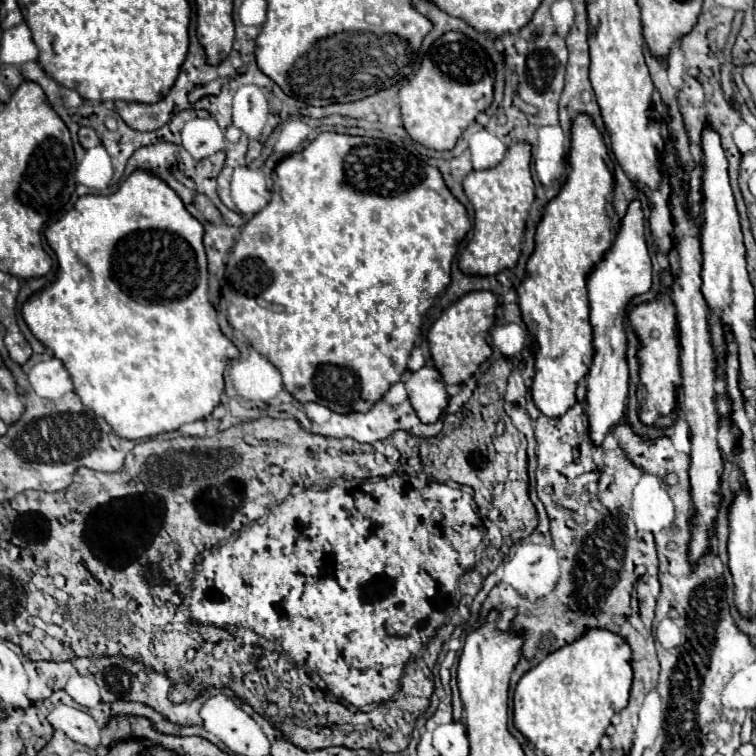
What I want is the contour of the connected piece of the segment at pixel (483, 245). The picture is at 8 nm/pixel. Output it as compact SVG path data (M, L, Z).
M514 143L508 147L500 165L472 171L464 177L464 193L474 207L474 235L458 265L468 275L496 275L516 265L522 249L526 217L534 203L534 181L530 173L530 145Z

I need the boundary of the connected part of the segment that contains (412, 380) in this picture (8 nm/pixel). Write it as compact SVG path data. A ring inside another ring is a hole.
M424 365L410 373L404 385L418 419L422 423L436 423L448 407L446 385L442 383L440 373L432 365Z

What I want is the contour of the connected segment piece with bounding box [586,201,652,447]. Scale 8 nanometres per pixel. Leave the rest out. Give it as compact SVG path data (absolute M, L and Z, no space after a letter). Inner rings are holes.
M632 201L626 217L620 223L618 235L588 277L588 299L590 299L590 323L594 327L596 355L586 375L586 415L590 441L600 447L606 435L624 417L628 397L628 365L626 365L626 335L624 335L624 313L626 305L634 295L646 293L652 283L652 263L644 239L644 215L640 201Z

